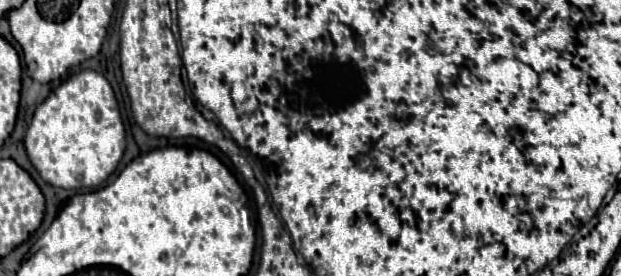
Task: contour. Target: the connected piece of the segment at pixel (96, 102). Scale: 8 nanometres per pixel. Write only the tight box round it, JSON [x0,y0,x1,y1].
[23,69,125,189]

